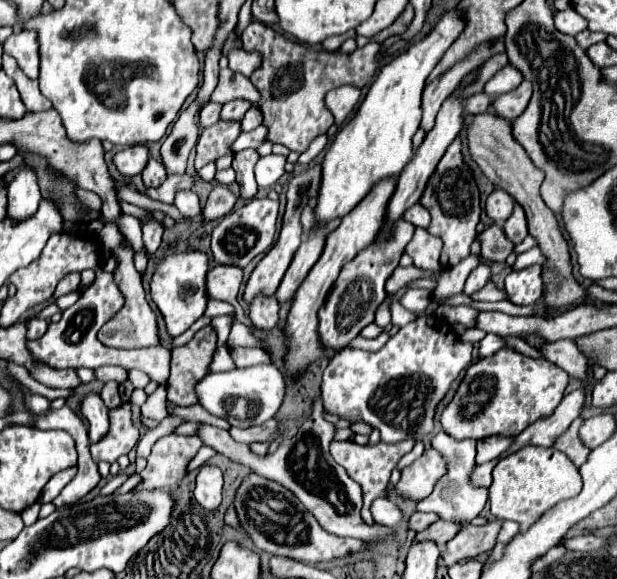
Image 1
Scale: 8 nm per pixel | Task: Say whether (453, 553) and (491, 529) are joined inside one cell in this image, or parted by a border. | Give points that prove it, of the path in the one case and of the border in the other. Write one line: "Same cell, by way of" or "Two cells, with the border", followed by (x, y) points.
Same cell, by way of (480, 534)

